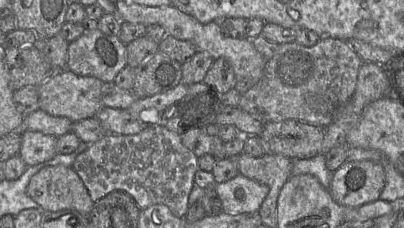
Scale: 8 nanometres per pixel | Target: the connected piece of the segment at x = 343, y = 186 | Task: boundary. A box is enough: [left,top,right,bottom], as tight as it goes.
[332,161,386,208]

